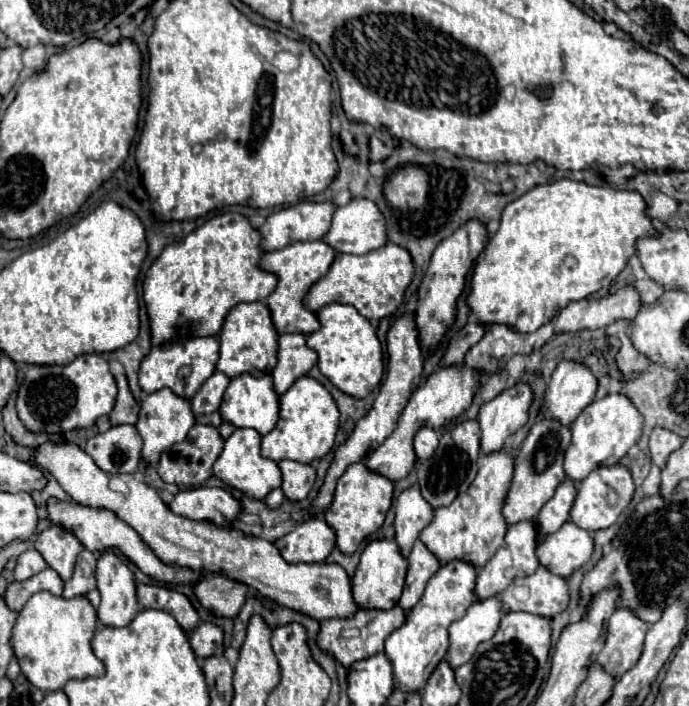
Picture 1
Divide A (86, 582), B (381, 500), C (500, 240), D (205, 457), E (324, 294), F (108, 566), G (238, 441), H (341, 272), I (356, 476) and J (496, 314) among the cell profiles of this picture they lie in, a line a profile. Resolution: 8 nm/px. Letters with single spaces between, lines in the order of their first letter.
A
B I
C J
D
E H
F
G

